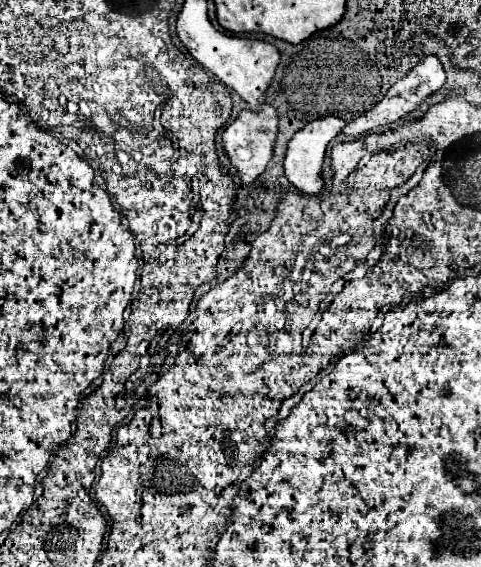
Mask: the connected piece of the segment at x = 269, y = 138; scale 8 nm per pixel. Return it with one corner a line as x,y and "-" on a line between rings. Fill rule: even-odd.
263,104
261,110
241,110
239,116
225,128
223,150
229,156
229,162
237,170
243,184
251,184
261,172
265,172
265,166
273,154
275,134
277,134
277,114
271,104

